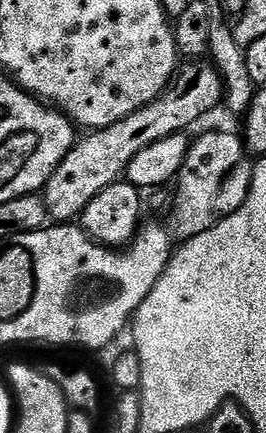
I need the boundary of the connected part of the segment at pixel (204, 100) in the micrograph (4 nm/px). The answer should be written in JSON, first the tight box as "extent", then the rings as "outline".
{"extent":[44,61,223,225],"outline":[[[194,61],[183,66],[156,101],[144,105],[144,109],[132,113],[124,121],[116,121],[116,125],[91,130],[87,139],[79,138],[46,182],[44,198],[47,216],[62,225],[77,220],[88,201],[92,201],[100,189],[108,189],[108,185],[119,182],[125,176],[126,167],[140,149],[148,149],[148,145],[169,135],[185,132],[190,129],[186,127],[192,126],[201,115],[219,106],[223,102],[222,78],[213,66],[205,67],[204,64]]]}

